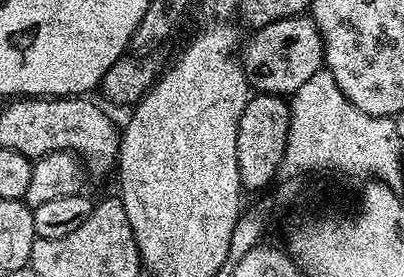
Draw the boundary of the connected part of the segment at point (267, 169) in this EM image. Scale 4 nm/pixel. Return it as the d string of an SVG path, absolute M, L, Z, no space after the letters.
M257 93L250 98L249 104L243 109L243 117L239 117L239 135L237 137L237 153L239 155L239 177L242 188L260 192L273 178L278 178L283 149L287 149L287 129L289 128L289 105L280 95Z

